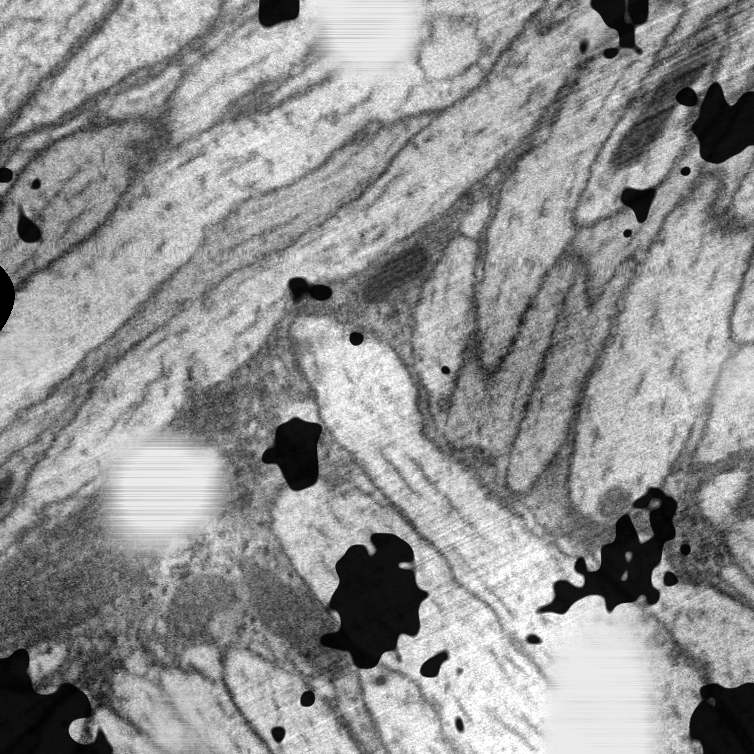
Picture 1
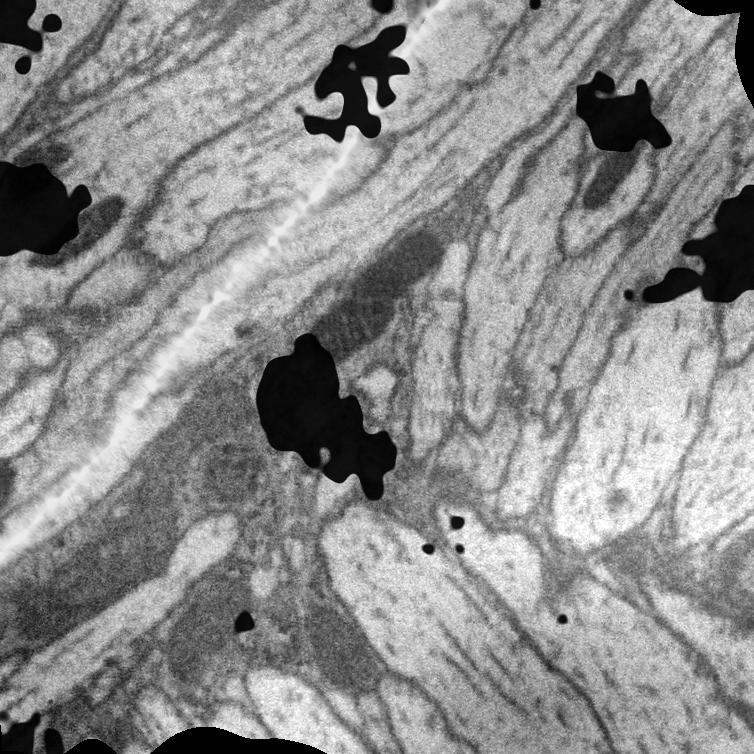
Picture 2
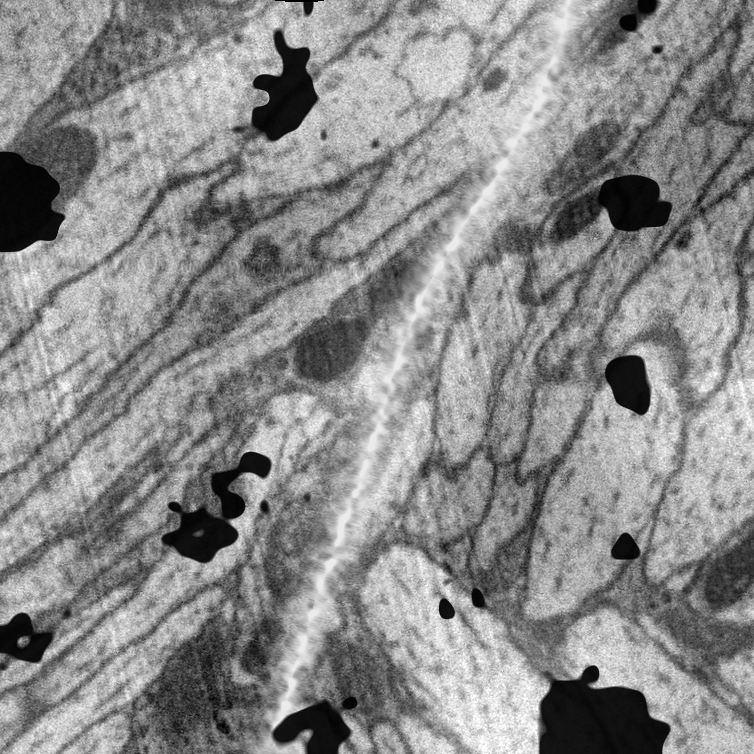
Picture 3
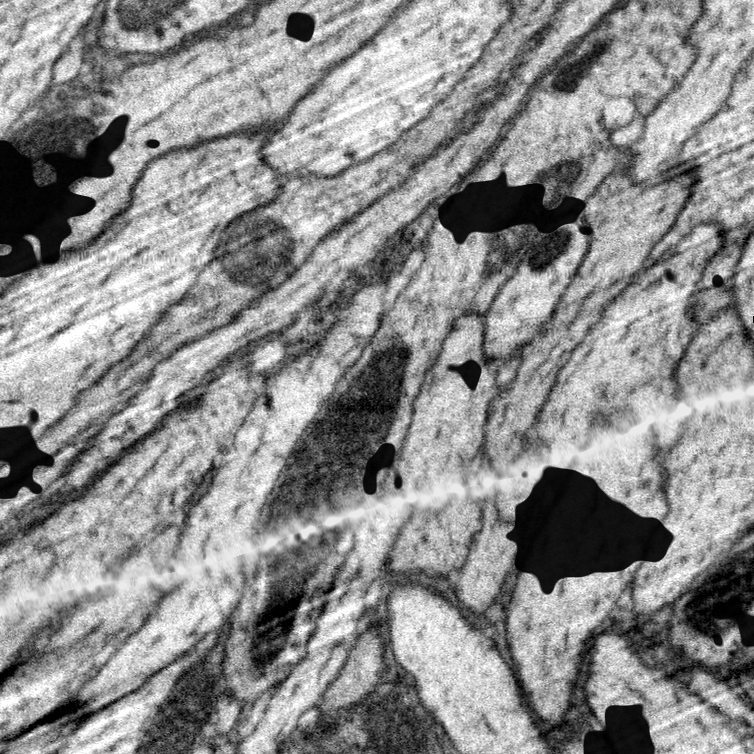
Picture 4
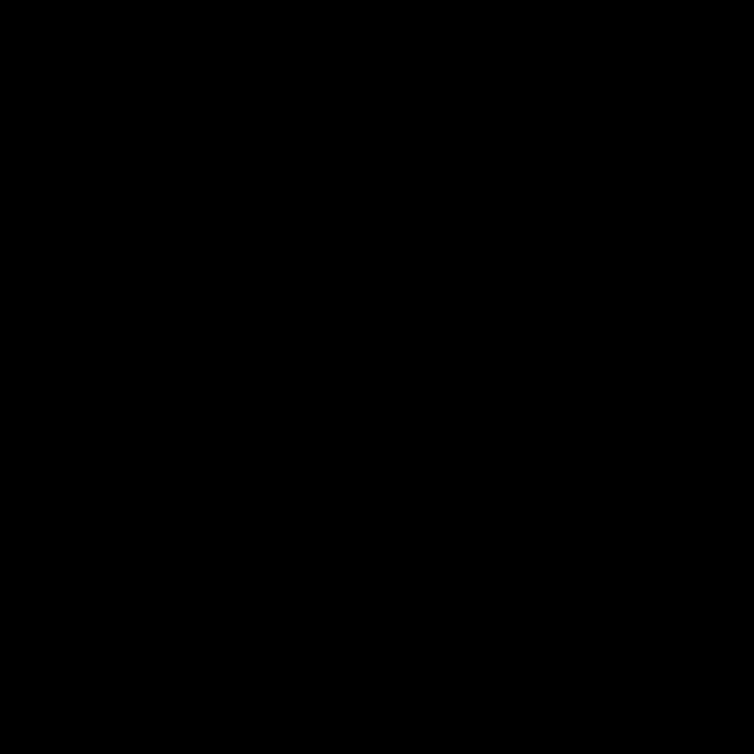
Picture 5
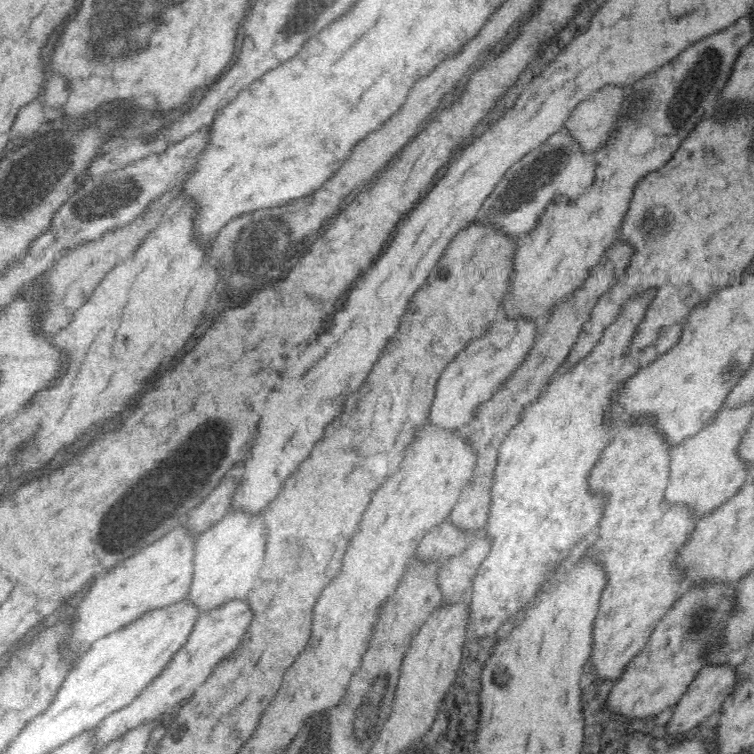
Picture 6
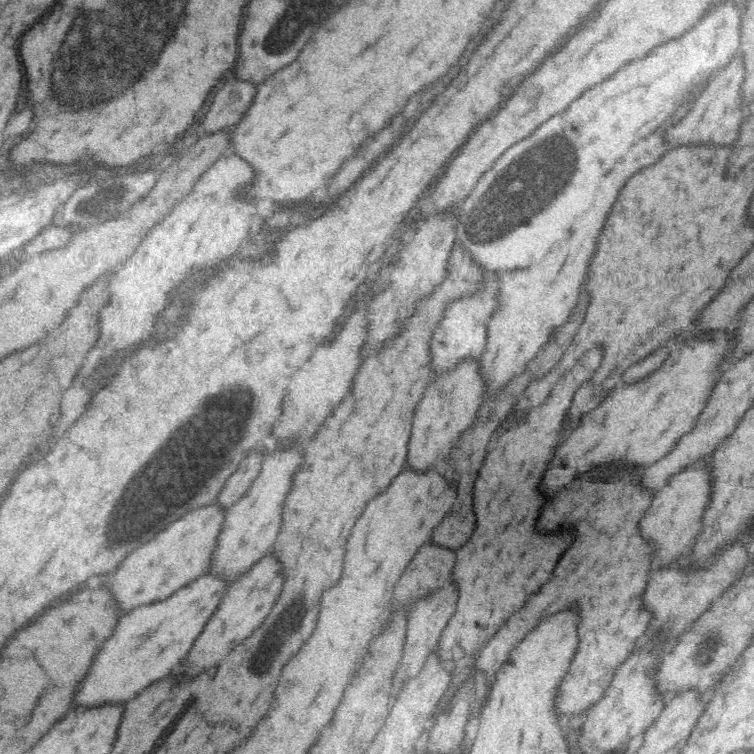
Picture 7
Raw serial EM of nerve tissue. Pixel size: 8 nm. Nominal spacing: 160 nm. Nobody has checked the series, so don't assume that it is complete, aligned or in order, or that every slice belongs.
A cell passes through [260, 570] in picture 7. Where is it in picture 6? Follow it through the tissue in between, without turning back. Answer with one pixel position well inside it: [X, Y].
[217, 634]

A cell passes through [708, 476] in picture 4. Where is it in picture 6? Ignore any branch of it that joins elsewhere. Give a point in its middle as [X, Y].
[638, 538]

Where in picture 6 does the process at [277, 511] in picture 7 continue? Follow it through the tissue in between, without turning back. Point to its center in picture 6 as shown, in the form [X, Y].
[229, 556]

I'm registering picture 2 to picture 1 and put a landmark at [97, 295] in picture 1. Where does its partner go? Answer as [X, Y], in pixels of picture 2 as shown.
[91, 303]

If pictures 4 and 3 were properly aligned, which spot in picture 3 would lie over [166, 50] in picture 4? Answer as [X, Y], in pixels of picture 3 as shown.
[170, 57]

